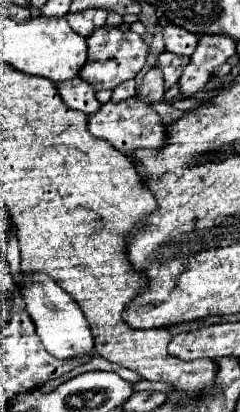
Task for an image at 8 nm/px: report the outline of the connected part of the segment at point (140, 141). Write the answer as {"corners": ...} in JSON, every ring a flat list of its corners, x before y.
{"corners":[[130,97,130,99,124,99,120,103,108,101,108,103,100,105,100,109,96,113,88,115,88,129,94,137,108,139,118,151,122,151,128,157,132,157,134,149,142,149,142,147,148,147,148,149,156,151,156,147,162,147,162,143,166,141,164,123,138,97]]}

